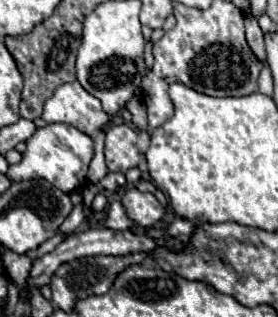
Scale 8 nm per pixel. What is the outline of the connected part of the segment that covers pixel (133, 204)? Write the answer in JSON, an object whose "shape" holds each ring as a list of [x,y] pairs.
{"shape":[[[129,189],[121,203],[125,205],[127,209],[127,215],[141,227],[149,229],[153,227],[157,221],[163,219],[165,215],[165,207],[155,199],[153,193],[141,193],[139,189]]]}

